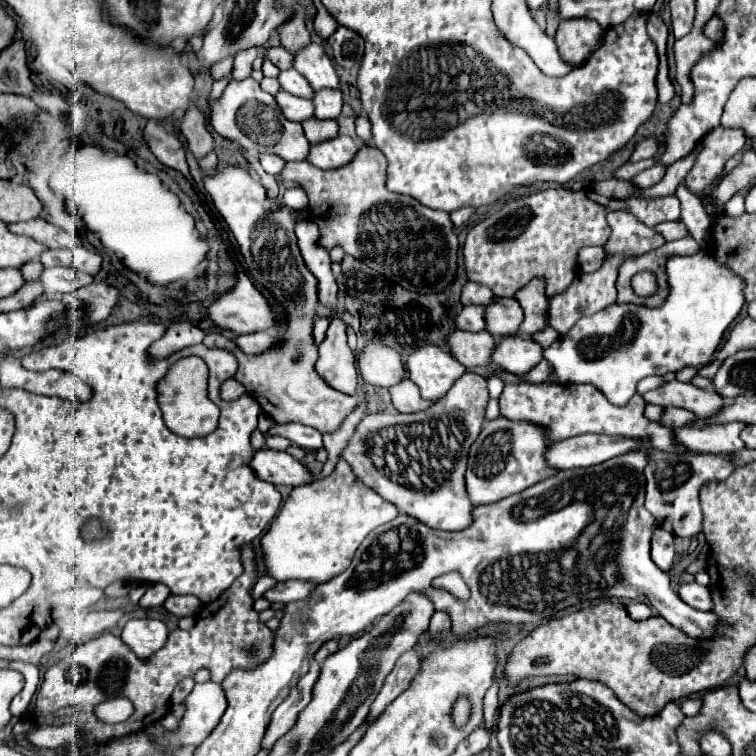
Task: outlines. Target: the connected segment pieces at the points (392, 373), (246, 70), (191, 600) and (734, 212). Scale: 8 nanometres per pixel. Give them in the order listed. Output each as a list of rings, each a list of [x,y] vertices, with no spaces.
[[[369,341],[361,353],[359,373],[371,385],[393,387],[403,377],[401,355],[381,341]]]
[[[249,49],[249,51],[241,51],[237,57],[235,57],[235,63],[233,63],[233,71],[231,71],[231,79],[235,81],[241,81],[241,79],[247,79],[253,71],[253,61],[255,57],[259,55],[261,49]]]
[[[169,595],[163,607],[177,617],[187,617],[187,615],[195,617],[201,609],[201,601],[195,599],[193,595]]]
[[[741,193],[735,195],[735,197],[727,203],[727,207],[729,207],[729,217],[741,217],[741,215],[745,213],[745,199],[743,199],[743,195],[741,195]]]

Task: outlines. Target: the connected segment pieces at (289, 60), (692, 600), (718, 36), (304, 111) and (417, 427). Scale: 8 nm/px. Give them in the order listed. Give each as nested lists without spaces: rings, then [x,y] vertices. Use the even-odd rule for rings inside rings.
[[[271,47],[271,49],[267,49],[267,59],[271,63],[275,63],[281,71],[293,67],[293,55],[287,49],[283,49],[283,47]]]
[[[683,583],[679,587],[679,595],[693,609],[699,609],[699,611],[711,611],[713,609],[713,601],[709,597],[709,589],[701,587],[699,583]]]
[[[713,15],[705,25],[703,25],[703,35],[713,39],[713,41],[721,41],[725,37],[725,31],[727,31],[727,25],[725,21],[719,17],[719,15]]]
[[[279,91],[275,95],[283,115],[289,119],[289,121],[295,121],[295,123],[303,123],[307,121],[309,117],[313,117],[313,101],[311,99],[303,99],[303,97],[295,97],[295,95],[289,95],[285,91]]]
[[[467,371],[445,397],[441,397],[425,411],[417,411],[409,415],[403,413],[365,415],[365,419],[357,425],[355,437],[351,439],[349,447],[341,457],[349,461],[349,465],[365,485],[375,489],[383,499],[397,505],[399,511],[415,517],[417,521],[433,529],[441,529],[441,531],[467,529],[469,521],[473,521],[473,503],[469,501],[465,489],[465,469],[467,469],[469,449],[485,423],[487,401],[489,401],[487,379],[483,375]]]

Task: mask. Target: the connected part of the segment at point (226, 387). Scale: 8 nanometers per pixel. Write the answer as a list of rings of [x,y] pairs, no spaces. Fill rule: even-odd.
[[[227,379],[227,381],[221,385],[221,389],[219,389],[221,399],[227,399],[227,401],[233,401],[235,397],[239,397],[239,395],[243,395],[243,393],[245,393],[245,389],[243,389],[235,379]]]

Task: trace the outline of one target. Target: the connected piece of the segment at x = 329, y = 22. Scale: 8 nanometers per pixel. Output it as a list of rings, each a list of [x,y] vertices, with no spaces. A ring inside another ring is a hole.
[[[315,3],[317,7],[317,17],[315,17],[315,31],[319,37],[327,39],[329,35],[335,33],[335,29],[339,27],[339,23],[335,21],[335,17],[321,5],[321,3]]]

